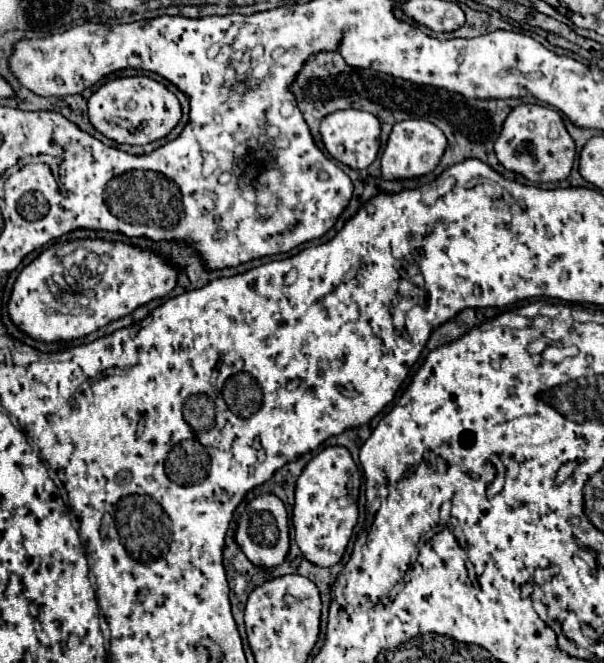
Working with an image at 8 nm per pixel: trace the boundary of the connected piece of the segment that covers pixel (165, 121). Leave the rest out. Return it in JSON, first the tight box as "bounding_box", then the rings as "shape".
{"bounding_box":[89,76,181,144],"shape":[[[123,76],[105,82],[89,98],[89,120],[103,136],[119,144],[147,144],[167,136],[181,118],[181,104],[173,92],[149,76]]]}

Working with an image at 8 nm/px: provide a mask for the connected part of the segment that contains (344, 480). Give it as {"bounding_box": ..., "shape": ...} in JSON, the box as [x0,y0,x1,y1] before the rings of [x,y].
{"bounding_box":[293,446,359,566],"shape":[[[327,446],[305,466],[295,486],[293,526],[295,540],[303,556],[317,566],[333,566],[341,560],[353,526],[357,524],[359,470],[345,446]]]}

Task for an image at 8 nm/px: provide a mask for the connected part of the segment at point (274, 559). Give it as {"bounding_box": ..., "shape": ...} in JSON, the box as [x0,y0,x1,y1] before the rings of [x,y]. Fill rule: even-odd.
{"bounding_box":[235,494,289,568],"shape":[[[275,494],[255,496],[245,506],[245,510],[237,522],[235,542],[239,544],[239,548],[245,552],[245,556],[253,564],[265,566],[265,568],[279,566],[285,560],[287,550],[289,550],[289,518],[287,518],[287,510],[285,510],[285,504],[281,502],[281,498],[277,498]]]}

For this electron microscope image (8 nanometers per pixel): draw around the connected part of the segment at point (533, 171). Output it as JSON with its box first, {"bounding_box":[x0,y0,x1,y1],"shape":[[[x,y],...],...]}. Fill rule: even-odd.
{"bounding_box":[495,104,575,182],"shape":[[[519,104],[503,122],[501,134],[495,142],[495,154],[499,162],[531,182],[555,182],[569,176],[575,152],[573,138],[569,136],[557,110],[541,104]]]}

